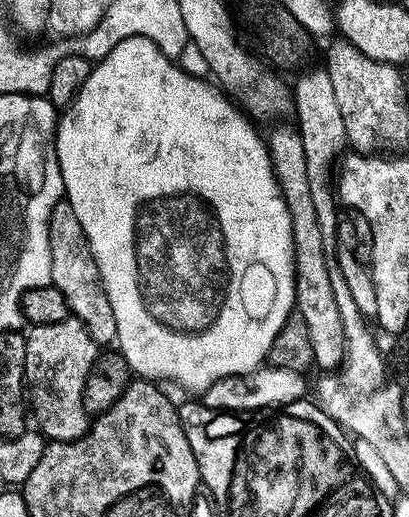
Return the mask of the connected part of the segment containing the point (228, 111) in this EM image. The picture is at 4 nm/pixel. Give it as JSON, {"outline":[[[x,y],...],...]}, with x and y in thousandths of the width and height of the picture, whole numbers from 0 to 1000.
{"outline":[[[315,70],[315,77],[296,77],[296,85],[286,85],[286,93],[276,93],[267,101],[267,108],[240,114],[225,126],[222,143],[208,155],[208,162],[198,162],[198,170],[193,172],[193,180],[183,184],[183,191],[178,191],[171,205],[152,215],[149,226],[142,230],[134,246],[134,300],[144,311],[149,340],[154,342],[159,389],[178,402],[178,410],[188,410],[188,426],[208,449],[213,470],[227,487],[227,503],[237,511],[242,532],[252,544],[252,555],[267,573],[267,588],[276,596],[276,611],[286,619],[281,662],[286,663],[289,683],[298,685],[301,692],[313,700],[313,712],[320,716],[323,725],[340,727],[342,723],[350,731],[401,731],[408,739],[430,739],[438,747],[460,747],[467,754],[496,758],[504,756],[506,749],[518,747],[523,739],[535,737],[538,731],[601,727],[616,716],[636,714],[645,706],[653,683],[677,650],[677,642],[687,642],[687,634],[702,623],[702,613],[714,607],[726,592],[726,563],[721,557],[721,466],[716,464],[716,441],[711,439],[711,412],[702,408],[702,391],[692,385],[692,368],[682,360],[680,348],[672,346],[672,327],[663,323],[663,294],[655,277],[645,269],[643,275],[633,269],[631,255],[604,238],[606,222],[592,211],[584,215],[553,190],[557,184],[533,164],[518,162],[513,157],[506,161],[496,151],[474,151],[472,145],[455,143],[443,130],[428,126],[438,124],[403,110],[362,74]]]}

